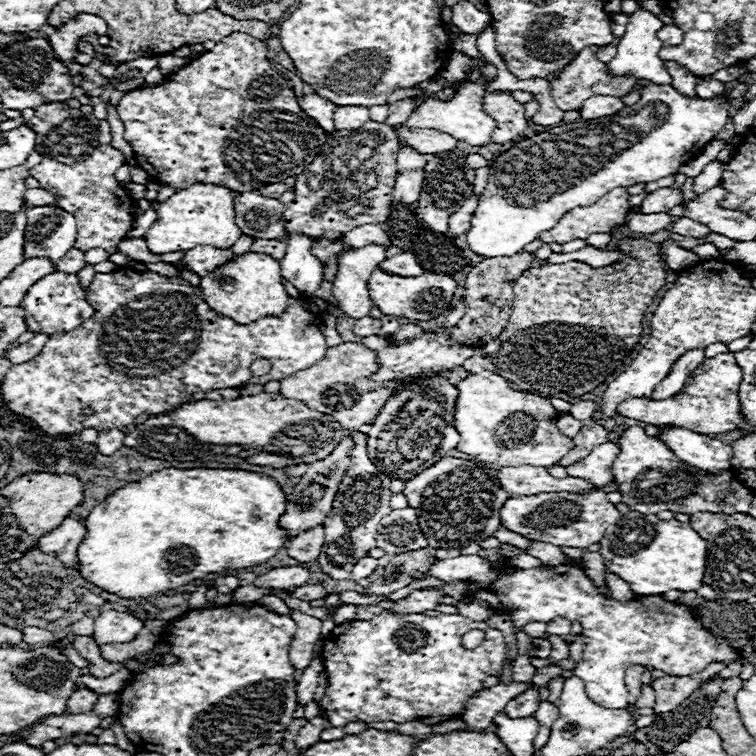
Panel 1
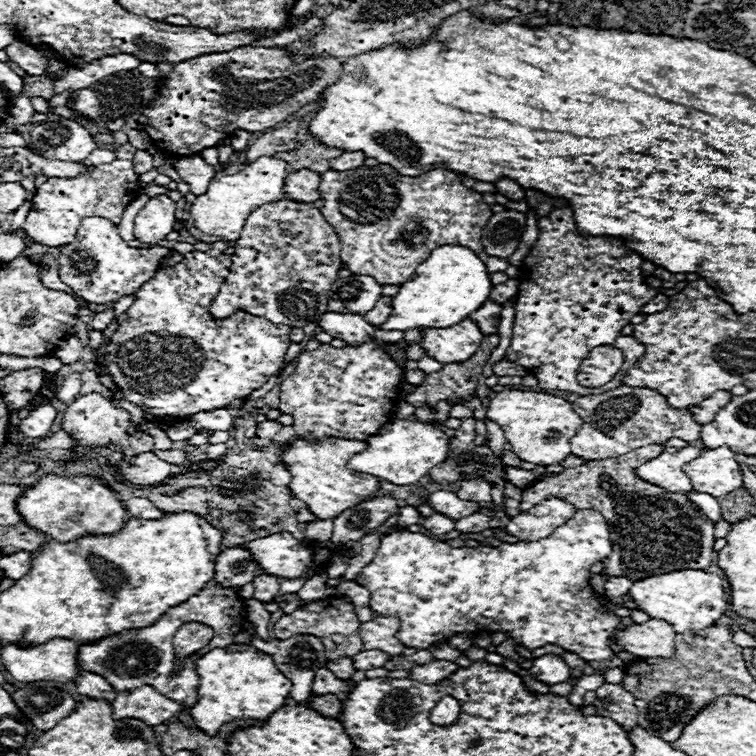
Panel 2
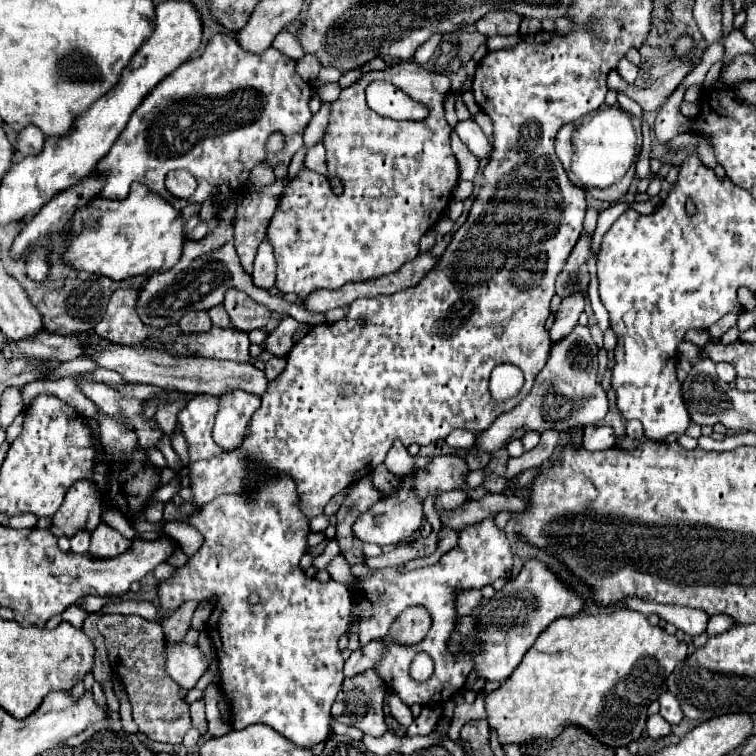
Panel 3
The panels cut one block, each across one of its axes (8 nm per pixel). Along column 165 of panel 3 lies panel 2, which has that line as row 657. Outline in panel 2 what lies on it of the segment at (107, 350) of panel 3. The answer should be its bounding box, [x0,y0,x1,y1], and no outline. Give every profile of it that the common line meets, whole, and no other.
[352,650,390,670]

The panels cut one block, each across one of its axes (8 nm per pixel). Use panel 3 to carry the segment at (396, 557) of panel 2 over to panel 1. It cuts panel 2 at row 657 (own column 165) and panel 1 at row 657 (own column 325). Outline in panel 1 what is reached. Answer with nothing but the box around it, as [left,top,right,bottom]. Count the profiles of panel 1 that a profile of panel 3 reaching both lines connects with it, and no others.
[426,554,740,708]

